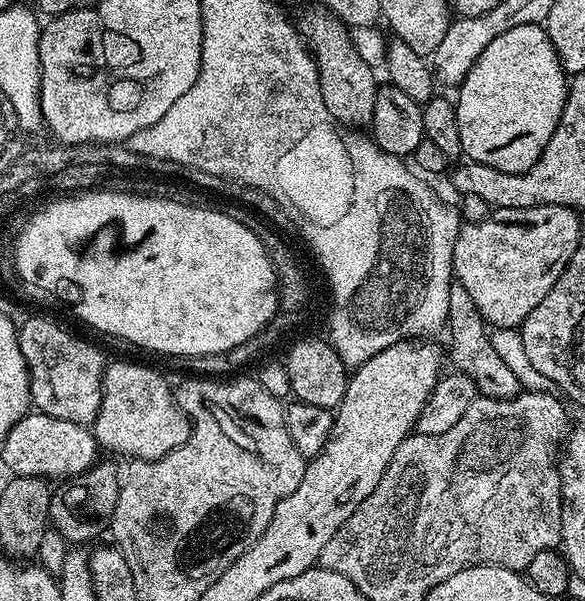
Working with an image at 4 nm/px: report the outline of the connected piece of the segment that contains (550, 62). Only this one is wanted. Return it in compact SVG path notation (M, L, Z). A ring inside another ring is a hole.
M523 24L519 28L511 28L511 32L495 36L495 40L483 48L471 72L467 72L456 91L455 105L462 155L471 162L491 164L491 168L499 168L499 172L522 174L529 170L531 164L539 160L543 148L547 148L547 140L551 140L563 116L566 93L567 75L561 69L561 61L544 25Z

